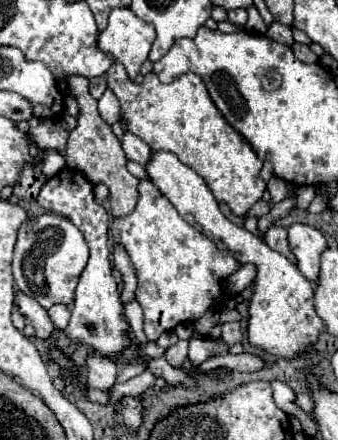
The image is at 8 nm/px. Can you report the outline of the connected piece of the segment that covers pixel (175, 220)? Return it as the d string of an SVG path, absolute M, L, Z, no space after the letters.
M141 180L139 182L139 202L137 208L125 216L125 218L115 218L111 232L117 244L123 244L135 270L137 270L137 292L135 298L139 300L145 316L145 336L151 342L157 342L157 338L163 332L171 332L177 324L181 322L195 322L201 318L209 308L219 308L219 302L223 298L221 284L223 280L233 274L241 264L227 252L219 250L215 242L211 242L207 236L203 236L199 230L195 230L191 224L187 224L175 206L157 190L157 186L151 180Z

